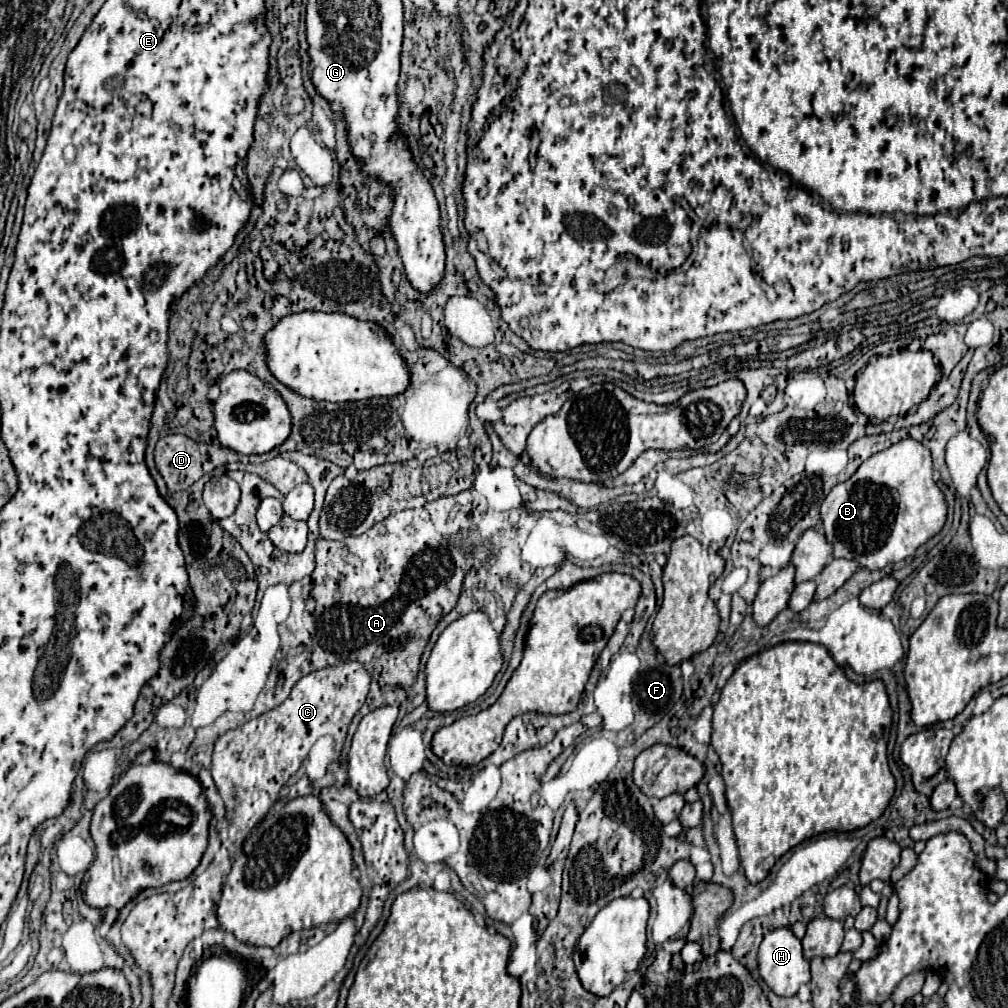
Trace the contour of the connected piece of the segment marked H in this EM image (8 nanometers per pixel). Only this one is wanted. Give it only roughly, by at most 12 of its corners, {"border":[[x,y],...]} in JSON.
{"border":[[788,927],[764,935],[760,977],[780,997],[810,981],[810,963]]}

